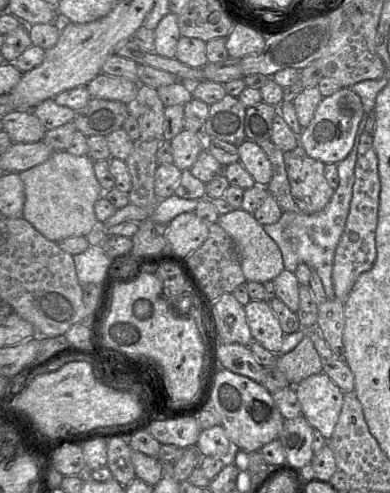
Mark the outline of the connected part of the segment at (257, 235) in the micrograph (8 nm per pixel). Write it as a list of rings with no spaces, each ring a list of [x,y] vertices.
[[[239,208],[218,216],[217,223],[232,238],[240,259],[242,272],[246,281],[265,283],[273,281],[284,270],[283,257],[278,245],[264,231],[263,226],[253,214]]]

